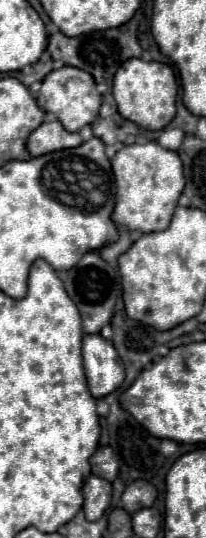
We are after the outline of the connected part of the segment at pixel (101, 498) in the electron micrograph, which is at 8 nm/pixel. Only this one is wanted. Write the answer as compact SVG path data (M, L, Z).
M90 475L84 483L84 513L88 521L98 521L108 509L112 499L112 485L96 475Z

